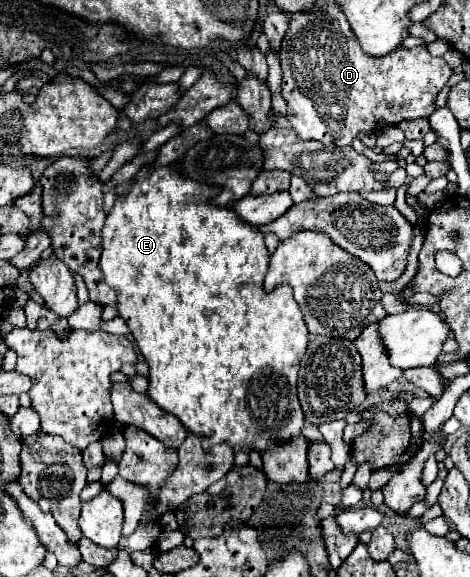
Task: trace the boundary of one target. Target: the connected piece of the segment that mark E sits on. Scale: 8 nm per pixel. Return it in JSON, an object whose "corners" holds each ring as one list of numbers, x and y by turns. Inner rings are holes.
{"corners":[[146,164,142,170,138,170,132,188,116,196,116,202,106,218,104,230,102,230,102,256,100,256,100,270,104,274,104,280,108,286,116,290,118,296,118,314,126,320,126,324,132,330,132,336,136,340,136,346,140,348,142,356,146,358,150,366,150,386,148,396,162,408,172,412,190,432,204,436,204,450,218,442,228,442,232,448,254,448,262,452,268,442,282,442,292,436,298,436,304,426,304,414,296,396,296,374,298,364,302,360,302,354,308,348,308,328,304,322,304,316,300,312,300,306,296,304,292,296,290,286,278,286,270,292,262,288,264,274,268,270,270,254,264,244,264,236,258,228,244,222,234,210,228,206,216,206,210,200,220,192,218,186,196,182,192,178,186,178,180,174,176,164,168,164,156,170,150,170,152,166]]}

